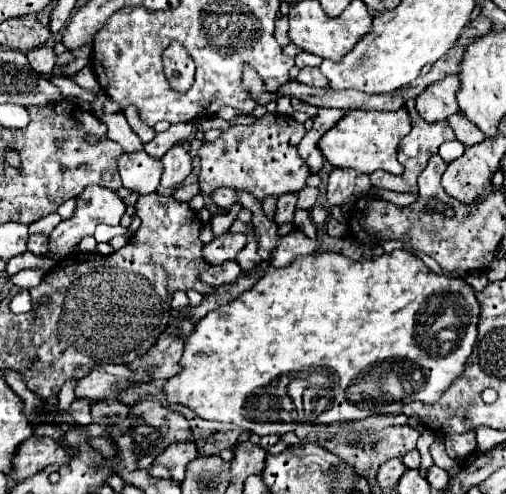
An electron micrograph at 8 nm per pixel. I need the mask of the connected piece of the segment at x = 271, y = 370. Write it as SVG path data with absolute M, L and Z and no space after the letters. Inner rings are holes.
M393 251L391 255L381 255L375 259L353 261L339 253L319 253L297 257L289 267L269 267L263 277L237 299L227 305L221 305L209 311L201 321L197 321L193 333L185 339L183 357L179 361L181 371L167 379L163 385L165 399L171 405L185 405L195 411L197 417L209 421L223 421L235 423L243 431L251 431L257 435L285 435L293 431L299 423L313 423L313 425L331 425L343 421L365 419L371 415L395 415L401 413L401 407L409 401L427 401L433 403L441 393L463 373L465 361L475 345L477 339L477 319L479 319L479 301L475 297L475 289L467 285L463 279L451 279L445 275L433 273L421 259L409 255L407 251ZM265 403L271 411L265 411Z

